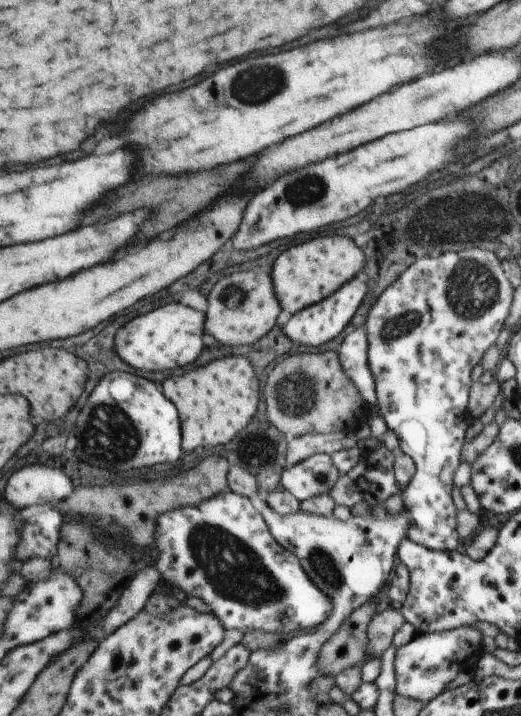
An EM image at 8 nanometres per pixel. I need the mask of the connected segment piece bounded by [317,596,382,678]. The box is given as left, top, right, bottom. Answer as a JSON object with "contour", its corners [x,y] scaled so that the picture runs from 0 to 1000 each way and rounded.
{"contour":[[[731,832],[710,837],[708,844],[697,842],[651,872],[643,885],[628,897],[620,897],[608,919],[608,933],[620,944],[641,946],[674,930],[693,930],[702,925],[697,919],[704,905],[704,872],[720,858],[720,841]]]}

